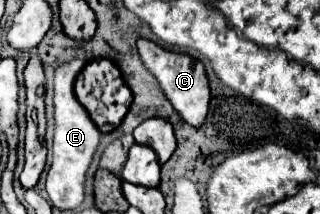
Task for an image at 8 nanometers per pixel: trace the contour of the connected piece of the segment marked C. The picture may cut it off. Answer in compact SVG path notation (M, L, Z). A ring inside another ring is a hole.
M139 40L137 48L139 48L139 56L141 56L145 68L157 78L161 90L165 92L165 96L173 104L173 108L181 114L181 118L187 124L201 128L205 124L205 116L209 110L209 82L207 82L203 64L197 60L191 60L185 54L167 52L149 40Z

